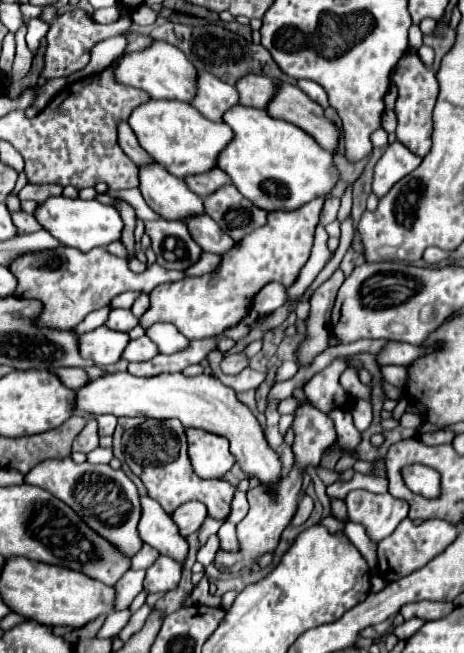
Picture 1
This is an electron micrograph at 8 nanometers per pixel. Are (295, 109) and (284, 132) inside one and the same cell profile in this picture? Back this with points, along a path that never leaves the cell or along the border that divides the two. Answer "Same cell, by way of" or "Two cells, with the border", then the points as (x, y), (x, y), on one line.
Two cells, with the border (266, 109), (273, 119), (287, 121), (287, 123), (296, 125), (299, 129), (313, 137), (323, 149), (332, 152)

